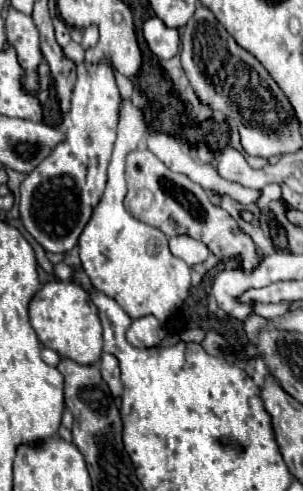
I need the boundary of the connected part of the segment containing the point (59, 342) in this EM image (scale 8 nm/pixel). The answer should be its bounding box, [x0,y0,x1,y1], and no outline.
[29,280,103,364]

